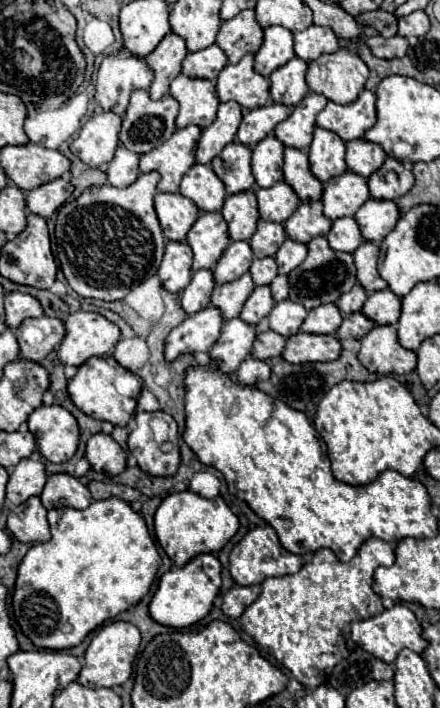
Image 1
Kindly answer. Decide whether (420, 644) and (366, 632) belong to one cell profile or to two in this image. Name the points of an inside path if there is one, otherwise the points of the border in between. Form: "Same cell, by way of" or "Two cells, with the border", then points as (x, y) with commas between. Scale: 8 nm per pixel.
Same cell, by way of (408, 637), (392, 649), (378, 644), (368, 638)

